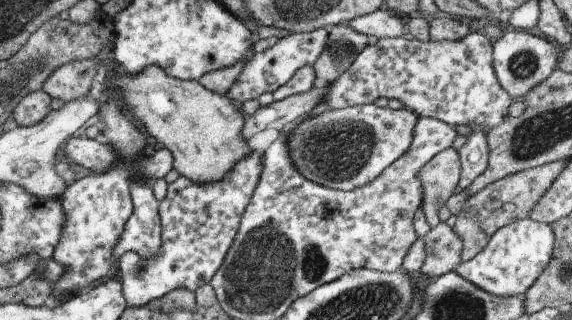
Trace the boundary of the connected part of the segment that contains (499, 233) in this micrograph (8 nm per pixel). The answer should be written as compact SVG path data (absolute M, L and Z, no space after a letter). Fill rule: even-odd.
M530 218L517 220L496 230L487 245L476 256L467 261L461 260L455 271L492 296L518 296L524 294L548 266L554 242L556 240L552 226Z

